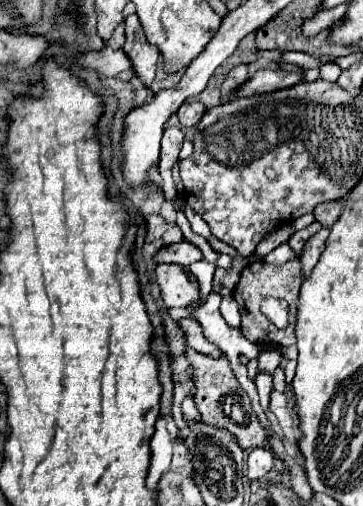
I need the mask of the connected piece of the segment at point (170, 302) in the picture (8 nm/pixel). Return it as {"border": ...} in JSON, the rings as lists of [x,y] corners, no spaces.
{"border":[[[157,265],[155,281],[167,307],[187,307],[189,303],[199,299],[197,287],[189,281],[185,269],[181,269],[179,265]]]}

